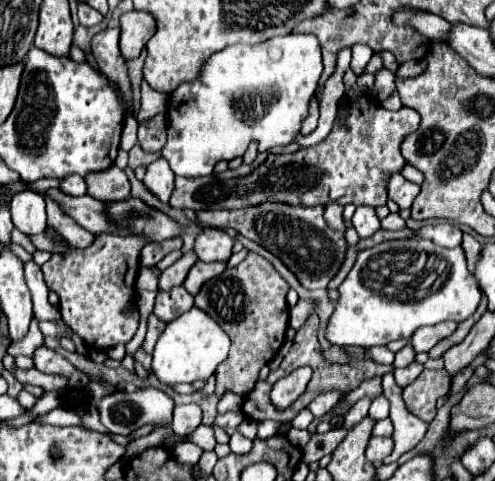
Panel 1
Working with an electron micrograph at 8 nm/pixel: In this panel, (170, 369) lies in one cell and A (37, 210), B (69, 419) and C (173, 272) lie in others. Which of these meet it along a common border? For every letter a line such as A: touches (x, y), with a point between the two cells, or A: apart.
A: apart
B: apart
C: apart

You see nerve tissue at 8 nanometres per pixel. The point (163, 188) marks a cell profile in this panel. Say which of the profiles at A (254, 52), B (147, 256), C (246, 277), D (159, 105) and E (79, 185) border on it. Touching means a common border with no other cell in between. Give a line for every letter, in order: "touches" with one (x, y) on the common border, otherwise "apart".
A: touches (169, 165)
B: apart
C: apart
D: apart
E: apart

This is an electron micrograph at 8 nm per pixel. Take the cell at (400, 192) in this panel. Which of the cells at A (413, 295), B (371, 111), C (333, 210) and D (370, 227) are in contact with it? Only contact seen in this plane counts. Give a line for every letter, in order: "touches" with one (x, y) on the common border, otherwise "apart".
A: apart
B: touches (387, 183)
C: apart
D: apart

